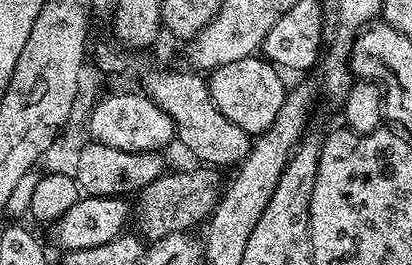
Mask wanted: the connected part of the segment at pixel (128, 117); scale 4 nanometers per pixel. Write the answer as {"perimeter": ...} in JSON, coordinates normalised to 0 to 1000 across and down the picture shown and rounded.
{"perimeter":[[[345,347],[279,351],[272,366],[250,366],[221,426],[221,502],[228,528],[294,570],[364,577],[403,566],[403,547],[425,517],[425,468],[405,423]]]}

